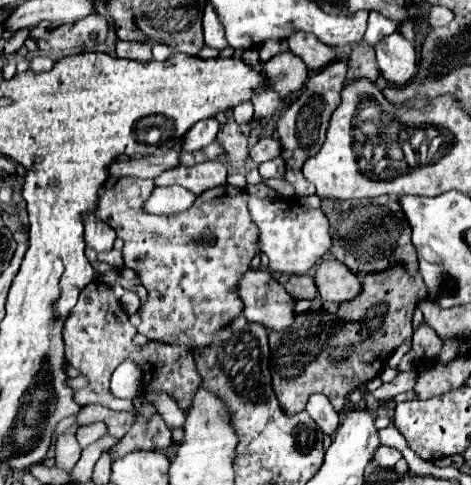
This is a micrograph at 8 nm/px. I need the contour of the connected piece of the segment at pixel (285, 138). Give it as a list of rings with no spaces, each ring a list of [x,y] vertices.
[[[334,48],[338,58],[334,62],[330,62],[328,66],[324,66],[322,70],[316,72],[316,76],[310,76],[300,92],[300,96],[290,104],[290,108],[286,110],[286,114],[278,120],[278,134],[280,134],[280,142],[282,142],[282,158],[286,162],[286,174],[284,180],[288,180],[290,184],[294,184],[296,188],[296,196],[310,196],[314,194],[312,184],[308,184],[308,180],[304,180],[302,176],[302,164],[308,156],[312,156],[312,152],[318,152],[320,144],[324,142],[324,132],[328,128],[328,120],[332,116],[332,112],[336,110],[336,106],[340,104],[340,90],[344,86],[346,74],[348,74],[348,56],[342,48]]]

